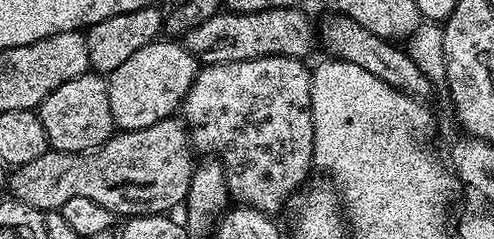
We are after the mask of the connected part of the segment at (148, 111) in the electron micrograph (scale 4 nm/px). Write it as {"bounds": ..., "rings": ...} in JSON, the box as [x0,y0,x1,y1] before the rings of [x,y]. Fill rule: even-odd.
{"bounds":[107,38,198,132],"rings":[[[157,38],[152,43],[142,46],[142,50],[134,50],[118,70],[114,70],[107,77],[108,97],[110,98],[110,114],[112,123],[117,129],[129,132],[130,130],[142,130],[146,126],[154,126],[158,122],[169,119],[172,112],[181,107],[184,96],[190,90],[198,71],[198,61],[185,50],[183,43],[172,38]]]}

